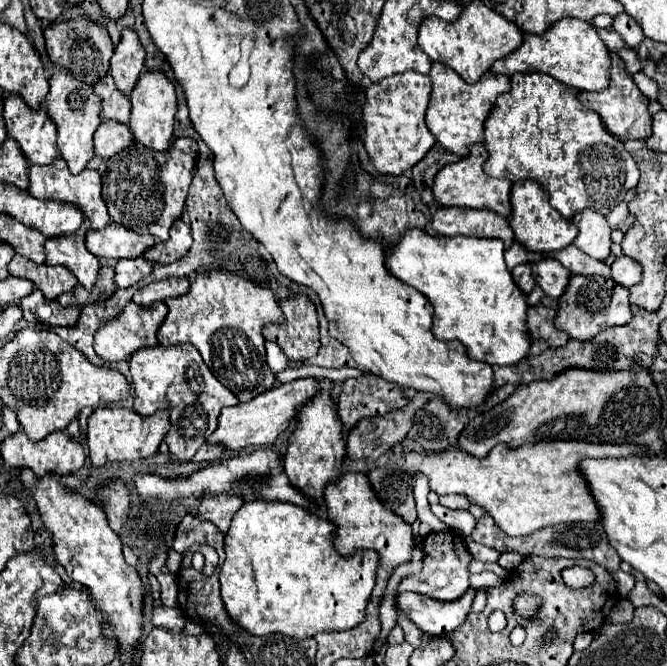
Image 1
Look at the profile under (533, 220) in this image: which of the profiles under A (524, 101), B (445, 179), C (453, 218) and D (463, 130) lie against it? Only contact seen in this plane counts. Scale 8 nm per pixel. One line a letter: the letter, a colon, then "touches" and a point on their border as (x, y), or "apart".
A: touches (546, 194)
B: touches (509, 199)
C: touches (510, 228)
D: apart

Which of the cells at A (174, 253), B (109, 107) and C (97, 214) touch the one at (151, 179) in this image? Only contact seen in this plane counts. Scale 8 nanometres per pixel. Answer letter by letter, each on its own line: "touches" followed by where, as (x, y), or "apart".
A: touches (172, 225)
B: apart
C: touches (103, 198)

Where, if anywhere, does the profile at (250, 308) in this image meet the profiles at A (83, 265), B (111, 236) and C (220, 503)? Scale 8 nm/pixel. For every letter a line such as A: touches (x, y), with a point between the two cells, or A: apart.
A: apart
B: apart
C: apart

